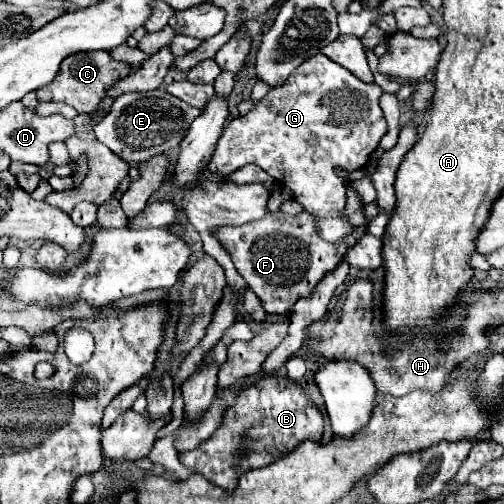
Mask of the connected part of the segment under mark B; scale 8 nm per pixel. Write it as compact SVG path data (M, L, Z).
M280 376L262 378L236 396L224 416L224 424L216 430L216 436L206 442L206 468L200 468L200 474L216 486L234 490L240 474L246 470L272 464L304 440L322 442L322 426L320 410L298 382Z

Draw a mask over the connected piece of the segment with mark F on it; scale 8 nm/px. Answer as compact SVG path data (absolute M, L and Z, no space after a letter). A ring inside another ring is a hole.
M348 188L348 208L344 216L352 222L354 230L350 236L334 242L322 240L316 232L316 218L308 212L298 216L290 216L278 212L278 228L220 228L216 236L220 238L222 246L232 256L232 262L246 284L256 292L262 300L262 306L268 314L284 316L290 314L292 306L298 298L306 298L312 294L314 286L334 270L346 256L346 252L362 238L364 234L364 214L362 202L358 194Z

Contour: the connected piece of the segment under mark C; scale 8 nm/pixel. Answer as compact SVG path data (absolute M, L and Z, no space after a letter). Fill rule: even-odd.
M78 52L62 60L60 64L60 76L52 80L52 84L46 84L44 88L36 90L36 96L40 102L64 102L72 106L78 114L90 114L96 112L100 100L104 98L104 92L120 78L128 76L132 72L130 64L116 62L108 52Z

